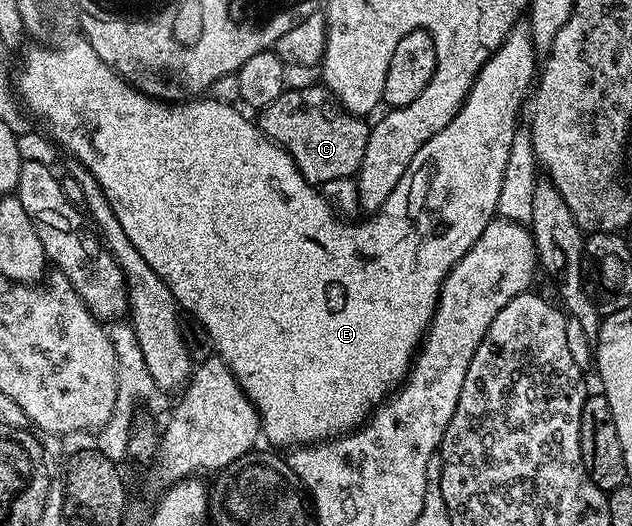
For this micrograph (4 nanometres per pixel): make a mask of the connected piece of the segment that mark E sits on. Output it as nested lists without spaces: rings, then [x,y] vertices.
[[[519,21],[515,23],[513,29],[506,35],[506,40],[502,42],[501,47],[490,56],[487,63],[482,66],[477,79],[474,80],[472,89],[468,93],[466,100],[462,103],[462,108],[455,113],[450,123],[444,125],[444,129],[440,129],[440,133],[436,133],[436,137],[431,139],[423,145],[420,153],[416,153],[416,157],[412,157],[412,165],[408,165],[408,169],[404,169],[404,177],[400,177],[400,181],[396,185],[396,189],[392,189],[392,193],[388,193],[388,201],[384,201],[384,205],[378,211],[373,212],[363,223],[350,223],[354,221],[347,221],[345,218],[339,217],[334,208],[326,202],[321,190],[315,184],[309,183],[306,178],[300,173],[300,169],[292,161],[292,157],[287,153],[283,147],[279,147],[277,143],[272,142],[261,127],[253,118],[245,119],[237,110],[239,109],[235,104],[222,103],[216,98],[207,97],[207,99],[194,99],[191,103],[161,103],[158,99],[149,99],[142,90],[139,89],[133,82],[127,81],[121,75],[115,73],[111,67],[104,65],[104,61],[100,61],[100,57],[96,57],[96,49],[92,49],[92,45],[88,45],[88,41],[81,37],[75,37],[71,43],[66,43],[63,47],[54,47],[58,45],[30,45],[25,48],[26,56],[22,59],[22,68],[17,68],[16,71],[16,95],[20,100],[21,106],[25,108],[31,116],[39,115],[40,118],[46,122],[46,127],[50,130],[50,135],[59,143],[60,146],[66,147],[66,151],[77,162],[82,163],[88,168],[96,177],[96,181],[100,183],[100,189],[104,189],[104,197],[108,197],[108,205],[112,205],[112,209],[116,213],[116,221],[120,221],[120,225],[124,229],[124,233],[128,233],[128,241],[132,241],[132,245],[136,245],[136,249],[140,249],[140,257],[144,257],[144,261],[148,261],[148,265],[152,265],[152,269],[157,275],[163,279],[168,285],[168,289],[174,294],[174,300],[177,301],[179,308],[191,311],[200,322],[206,326],[206,331],[210,334],[210,339],[214,342],[217,358],[226,362],[228,369],[232,369],[232,373],[236,377],[236,381],[240,385],[240,389],[250,399],[251,405],[258,410],[258,421],[260,424],[261,434],[264,439],[267,439],[275,448],[286,447],[285,449],[293,449],[299,445],[308,443],[321,443],[323,439],[333,439],[343,433],[349,433],[362,426],[366,422],[368,416],[373,412],[374,408],[379,406],[405,380],[406,376],[410,374],[410,368],[414,361],[414,356],[417,355],[419,347],[422,345],[423,338],[426,334],[427,327],[430,326],[430,318],[434,315],[434,308],[438,306],[438,294],[442,291],[442,282],[446,279],[447,273],[459,263],[464,257],[464,253],[468,253],[472,249],[472,245],[476,245],[476,241],[480,237],[480,233],[484,233],[486,225],[496,218],[498,209],[498,202],[500,201],[500,185],[504,177],[504,165],[508,165],[508,157],[512,149],[512,141],[514,140],[515,131],[519,130],[520,123],[518,123],[518,110],[522,107],[522,98],[527,98],[528,92],[532,87],[532,80],[536,75],[536,63],[534,67],[534,55],[536,56],[536,48],[534,46],[534,39],[530,35],[530,24],[526,21]]]

